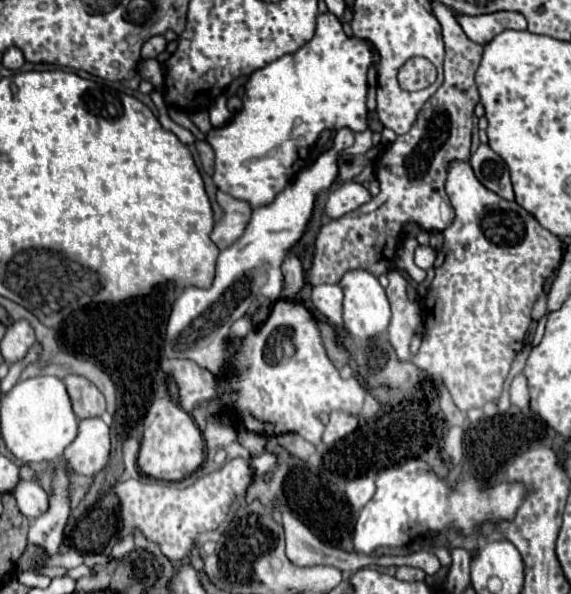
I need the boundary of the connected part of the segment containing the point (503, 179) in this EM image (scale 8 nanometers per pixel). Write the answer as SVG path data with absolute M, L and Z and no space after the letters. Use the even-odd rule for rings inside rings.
M481 144L479 150L469 160L477 180L489 188L491 192L499 194L505 200L513 200L513 186L509 180L509 168L499 154L495 154L487 144Z

